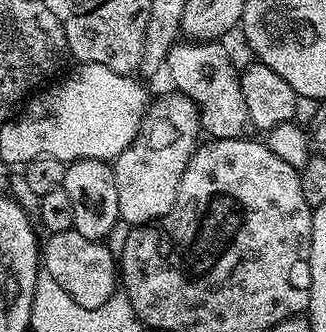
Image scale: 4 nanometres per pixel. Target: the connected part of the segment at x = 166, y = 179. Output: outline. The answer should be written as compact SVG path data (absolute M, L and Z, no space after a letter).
M168 91L165 97L160 97L151 102L144 110L144 116L140 119L140 129L135 139L118 155L112 165L114 183L118 187L118 211L120 220L125 226L150 225L159 222L168 216L176 208L176 196L178 195L178 183L186 171L186 163L191 159L196 150L198 138L201 136L200 112L185 93Z

